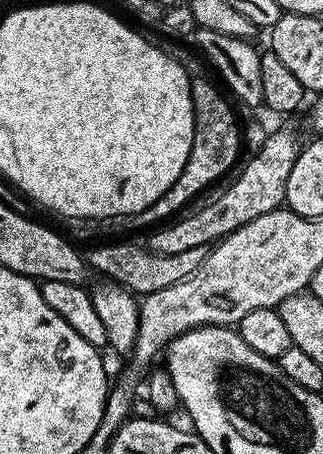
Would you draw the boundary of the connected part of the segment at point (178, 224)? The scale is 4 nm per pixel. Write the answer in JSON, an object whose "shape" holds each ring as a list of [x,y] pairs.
{"shape":[[[271,130],[263,147],[247,158],[246,168],[211,203],[204,204],[191,215],[183,214],[151,230],[149,250],[167,255],[197,247],[209,248],[236,229],[248,225],[248,221],[256,221],[256,217],[264,217],[264,213],[279,210],[285,204],[288,173],[292,173],[292,165],[296,165],[299,150],[300,142],[292,132]]]}

